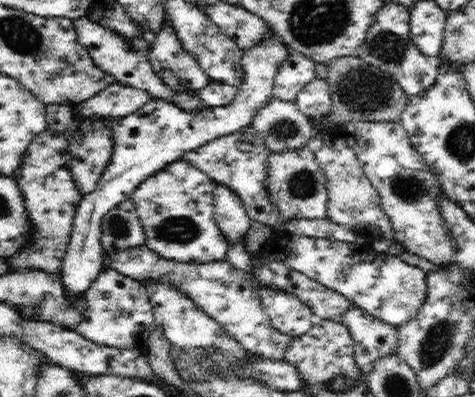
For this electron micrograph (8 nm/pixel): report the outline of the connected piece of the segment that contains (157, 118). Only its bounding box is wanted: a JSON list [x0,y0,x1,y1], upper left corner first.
[60,27,291,294]

